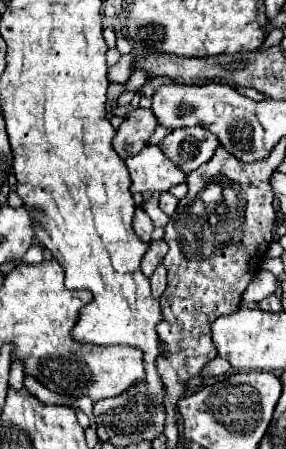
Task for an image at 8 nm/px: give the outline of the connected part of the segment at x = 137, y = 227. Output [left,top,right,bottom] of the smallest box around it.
[134,207,154,243]

